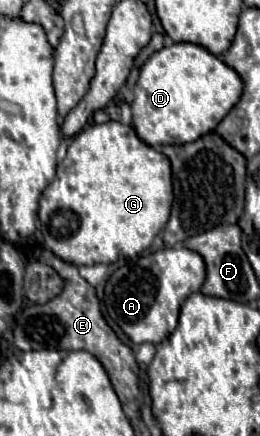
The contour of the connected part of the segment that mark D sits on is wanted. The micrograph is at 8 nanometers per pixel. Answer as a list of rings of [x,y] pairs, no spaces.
[[[179,42],[155,52],[141,68],[131,104],[133,126],[149,146],[187,144],[217,128],[243,94],[241,76],[199,44]]]

